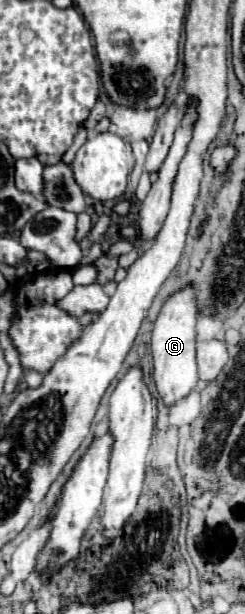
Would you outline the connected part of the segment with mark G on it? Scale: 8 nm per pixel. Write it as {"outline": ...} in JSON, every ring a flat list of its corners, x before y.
{"outline":[[185,284,181,290,171,294,155,320,151,340,151,352,155,364,153,376,165,404,175,404,179,398,187,396,199,382,195,368,195,320,197,320,197,302,195,302,195,288,191,284]]}

